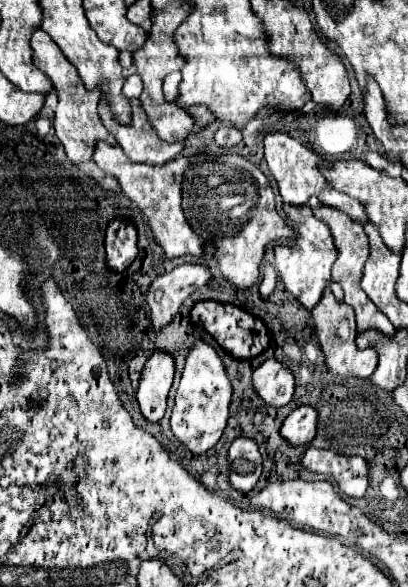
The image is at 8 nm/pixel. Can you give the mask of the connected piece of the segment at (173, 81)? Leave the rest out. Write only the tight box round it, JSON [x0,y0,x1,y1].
[163,71,182,103]

